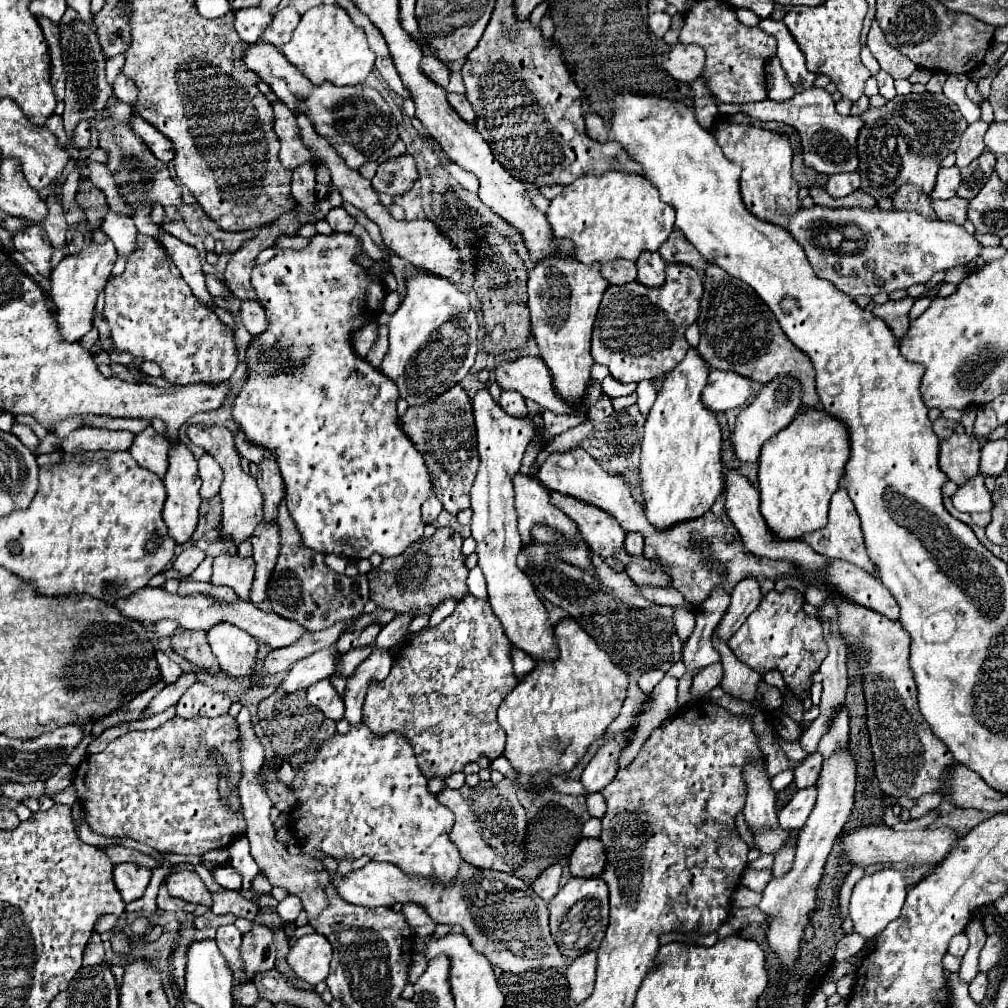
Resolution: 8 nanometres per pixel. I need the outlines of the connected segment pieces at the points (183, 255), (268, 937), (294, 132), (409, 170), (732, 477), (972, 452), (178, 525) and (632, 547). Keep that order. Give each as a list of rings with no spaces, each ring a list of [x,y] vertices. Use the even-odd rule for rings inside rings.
[[[161,233],[161,241],[165,251],[169,253],[169,257],[173,259],[173,263],[177,265],[177,269],[181,271],[183,279],[187,281],[187,285],[191,287],[193,295],[201,301],[201,305],[213,309],[213,295],[207,291],[205,285],[205,273],[201,271],[201,261],[199,261],[199,253],[195,247],[185,245],[183,241],[177,241],[177,237],[167,237],[167,233]]]
[[[253,925],[249,935],[243,935],[241,943],[241,957],[243,957],[243,967],[253,981],[257,973],[265,973],[273,969],[275,965],[275,943],[273,943],[273,933],[271,929],[263,925]]]
[[[281,101],[273,103],[273,111],[275,111],[275,133],[281,141],[279,161],[285,165],[285,169],[293,171],[303,163],[309,163],[309,161],[315,163],[313,151],[301,141],[301,131],[297,127],[293,111]]]
[[[401,155],[381,163],[371,183],[377,193],[399,197],[409,193],[417,179],[419,179],[419,173],[415,167],[415,159],[411,155]]]
[[[725,469],[725,475],[723,475],[725,483],[723,483],[723,489],[725,489],[725,511],[727,511],[727,517],[731,519],[731,523],[737,527],[741,539],[743,539],[743,545],[747,551],[755,553],[757,557],[767,557],[767,559],[775,559],[775,561],[793,561],[795,565],[803,567],[805,571],[821,571],[829,559],[827,557],[821,557],[819,553],[813,553],[813,549],[809,549],[809,545],[805,545],[801,539],[797,541],[777,541],[763,517],[761,517],[761,511],[759,511],[759,491],[753,487],[753,483],[741,475],[737,469]]]
[[[953,433],[949,439],[941,441],[939,447],[939,469],[957,485],[979,475],[979,449],[981,443],[963,433]]]
[[[177,443],[175,447],[171,447],[171,453],[169,453],[169,469],[165,475],[167,501],[165,501],[165,509],[163,509],[163,519],[169,529],[169,537],[175,539],[177,545],[191,541],[191,535],[197,527],[199,505],[201,505],[199,487],[201,487],[201,479],[197,475],[197,461],[195,461],[193,453],[183,443]]]
[[[627,533],[627,539],[625,539],[625,549],[629,555],[643,555],[643,537],[641,533]]]

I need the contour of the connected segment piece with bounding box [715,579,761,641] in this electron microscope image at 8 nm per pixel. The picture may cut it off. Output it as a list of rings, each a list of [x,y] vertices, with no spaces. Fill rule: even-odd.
[[[753,579],[741,581],[731,593],[731,605],[725,611],[721,623],[717,625],[715,635],[721,641],[729,641],[729,637],[733,637],[739,631],[739,627],[745,623],[745,619],[757,609],[759,601],[761,601],[759,581]]]

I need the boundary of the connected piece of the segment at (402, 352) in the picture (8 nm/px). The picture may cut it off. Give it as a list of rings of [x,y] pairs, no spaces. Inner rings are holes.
[[[425,271],[411,273],[405,277],[405,287],[407,293],[399,309],[393,315],[383,313],[379,317],[379,323],[385,323],[389,327],[389,351],[383,357],[379,371],[397,385],[401,399],[405,399],[409,405],[421,405],[445,393],[445,389],[451,389],[469,373],[479,351],[479,341],[477,341],[479,321],[467,295],[461,293],[453,283],[449,283],[443,277]]]

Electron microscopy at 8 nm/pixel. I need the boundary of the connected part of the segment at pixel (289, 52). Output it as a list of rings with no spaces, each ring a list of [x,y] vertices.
[[[339,5],[311,7],[301,17],[291,41],[285,43],[281,51],[313,85],[321,85],[325,81],[339,87],[359,85],[367,79],[375,63],[375,53],[367,45],[365,31],[357,27]]]

